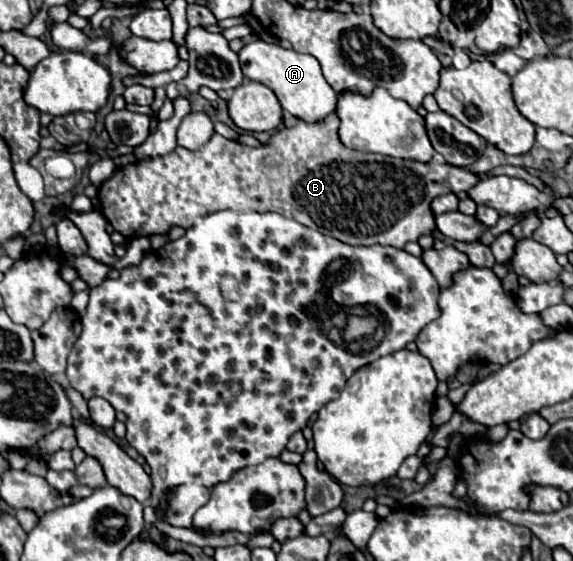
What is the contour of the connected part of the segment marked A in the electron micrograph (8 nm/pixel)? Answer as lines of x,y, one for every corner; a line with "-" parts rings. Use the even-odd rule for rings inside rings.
259,40
259,42
249,42
241,48
239,62
241,62
243,76
269,86
279,98
283,110
287,110
289,114
305,122
313,122
335,112
337,94
323,78
321,66
311,54
301,54
295,52
293,48
283,48
279,44
269,44

